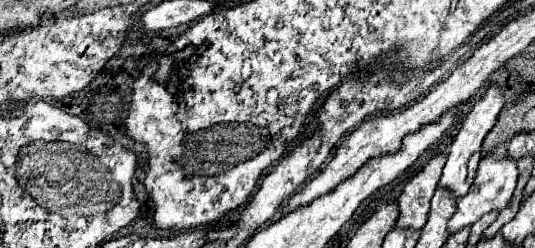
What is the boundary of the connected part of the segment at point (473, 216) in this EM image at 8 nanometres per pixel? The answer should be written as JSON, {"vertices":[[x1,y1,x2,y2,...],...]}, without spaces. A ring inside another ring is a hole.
{"vertices":[[502,142,500,146,494,146,482,160,480,160,480,166,478,166,478,174,476,174,476,180,474,184,470,186,470,192,460,198,458,206,456,206,456,212,454,216,450,218,448,222,448,230,450,232,456,232,464,226,470,226,474,224,478,218,482,218,484,214,492,212,492,210,504,210,512,198,512,192,516,188,516,180,518,180,518,168,516,168,516,160,506,156,508,154,508,146,506,142]]}

